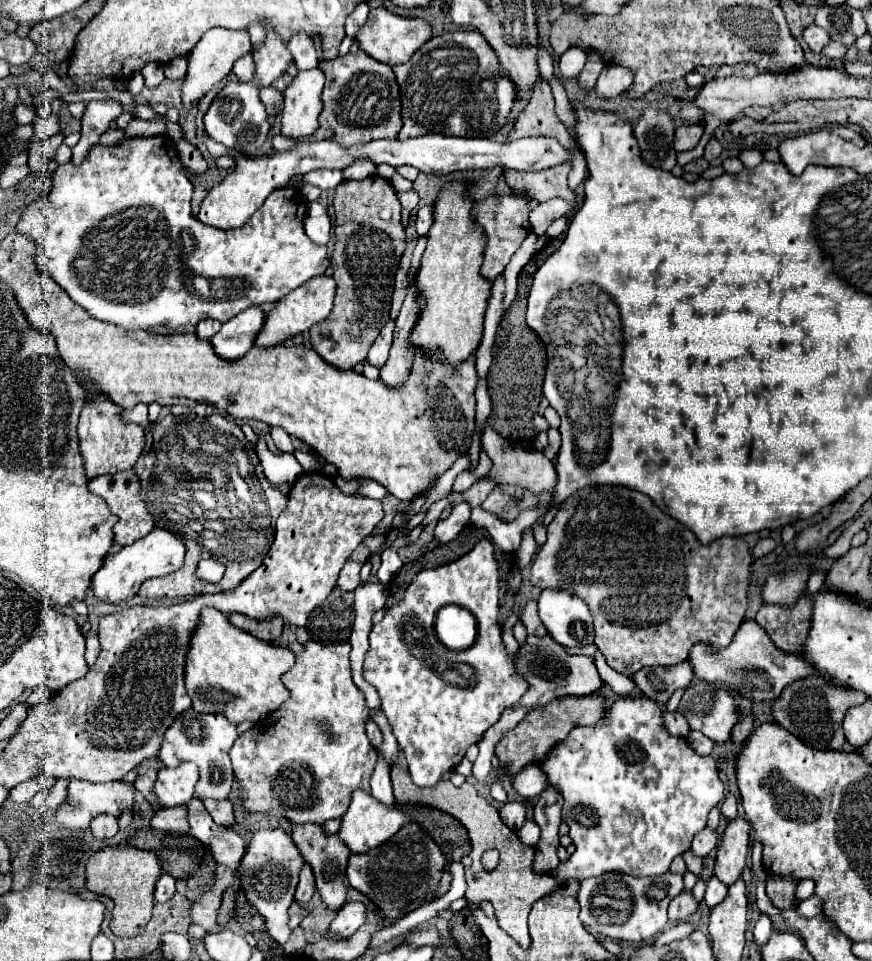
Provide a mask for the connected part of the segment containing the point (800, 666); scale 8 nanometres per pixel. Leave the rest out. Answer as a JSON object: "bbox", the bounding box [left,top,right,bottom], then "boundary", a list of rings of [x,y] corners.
{"bbox":[688,620,816,700],"boundary":[[[754,620],[742,622],[740,630],[734,634],[732,642],[726,648],[714,650],[710,644],[694,644],[690,648],[688,662],[692,664],[698,678],[730,684],[732,690],[740,692],[750,700],[774,700],[784,686],[792,684],[798,678],[816,674],[816,670],[810,668],[810,664],[806,664],[802,658],[796,658],[796,654],[786,654],[778,650],[772,638]]]}

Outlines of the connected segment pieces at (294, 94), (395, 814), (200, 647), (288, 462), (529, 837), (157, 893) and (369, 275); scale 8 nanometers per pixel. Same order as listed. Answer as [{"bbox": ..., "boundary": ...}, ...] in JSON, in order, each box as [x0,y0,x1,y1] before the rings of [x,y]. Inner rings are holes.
[{"bbox":[282,66,324,136],"boundary":[[[316,66],[312,70],[300,70],[286,86],[284,110],[282,110],[282,134],[284,136],[308,136],[318,128],[318,114],[322,110],[322,86],[324,74]]]},{"bbox":[338,790,410,854],"boundary":[[[356,790],[352,794],[352,802],[350,802],[346,814],[342,816],[338,838],[350,848],[352,854],[364,854],[368,850],[378,848],[382,842],[390,840],[406,822],[410,822],[410,818],[402,810],[398,810],[396,806],[394,808],[386,808],[376,798],[366,794],[364,790]]]},{"bbox":[186,610,296,724],"boundary":[[[202,610],[202,622],[192,636],[192,648],[186,656],[186,690],[196,712],[224,714],[232,724],[260,722],[282,706],[290,692],[282,684],[282,674],[292,668],[296,654],[290,648],[262,642],[228,622],[214,610]]]},{"bbox":[256,436,304,484],"boundary":[[[256,436],[256,454],[260,458],[260,464],[266,472],[266,476],[270,478],[272,484],[282,484],[282,482],[296,482],[304,468],[300,466],[300,462],[292,456],[292,454],[282,454],[282,456],[274,456],[268,446],[266,446],[266,440],[264,436]]]},{"bbox":[516,818,540,846],"boundary":[[[530,818],[524,822],[524,826],[522,826],[516,834],[518,834],[518,838],[520,838],[526,846],[536,846],[538,840],[540,840],[540,828],[538,828],[536,822],[530,820]]]},{"bbox":[154,874,176,902],"boundary":[[[162,874],[156,882],[156,890],[154,890],[154,898],[156,902],[168,902],[174,896],[174,884],[176,880],[170,874]]]},{"bbox":[310,176,406,370],"boundary":[[[380,176],[366,180],[342,180],[334,194],[336,244],[330,258],[336,280],[336,298],[330,316],[310,328],[312,348],[340,370],[354,368],[366,360],[374,338],[390,318],[394,274],[406,250],[406,236],[400,224],[400,202],[392,184]]]}]

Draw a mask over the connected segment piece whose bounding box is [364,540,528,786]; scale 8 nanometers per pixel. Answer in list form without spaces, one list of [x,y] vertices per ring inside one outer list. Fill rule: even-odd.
[[[480,540],[462,558],[446,566],[418,572],[412,584],[406,588],[402,602],[386,608],[384,618],[372,626],[370,648],[364,658],[364,678],[380,694],[382,712],[386,714],[392,734],[396,736],[398,746],[408,760],[410,776],[416,786],[434,786],[446,772],[454,770],[464,758],[466,750],[476,744],[482,734],[498,722],[502,712],[514,706],[528,688],[526,682],[516,676],[516,656],[508,656],[502,644],[502,632],[498,624],[498,590],[498,564],[494,558],[494,546],[490,540]],[[448,604],[462,606],[476,618],[478,642],[468,650],[448,650],[436,638],[436,614],[442,606]]]

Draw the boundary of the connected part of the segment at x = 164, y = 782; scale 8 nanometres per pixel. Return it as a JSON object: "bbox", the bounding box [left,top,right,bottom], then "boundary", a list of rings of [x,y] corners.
{"bbox":[154,762,198,808],"boundary":[[[184,762],[178,768],[162,768],[154,784],[154,792],[164,808],[184,804],[192,798],[198,782],[198,770],[192,762]]]}

